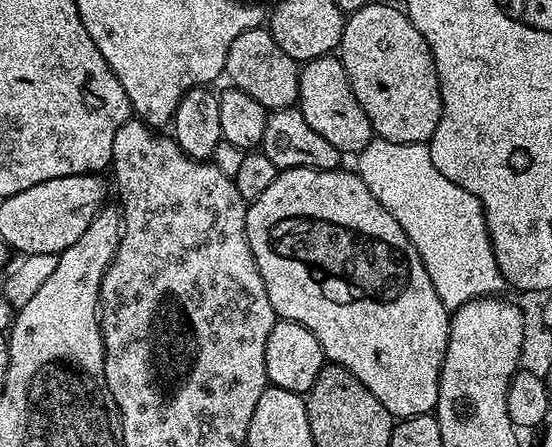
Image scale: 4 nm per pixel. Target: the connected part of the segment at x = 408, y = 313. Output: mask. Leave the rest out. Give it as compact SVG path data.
M340 167L331 170L315 170L314 168L287 168L278 171L275 182L271 187L259 194L245 209L245 229L251 246L251 254L259 266L259 274L263 278L263 286L267 286L267 298L271 298L271 306L274 313L282 320L290 320L296 324L302 324L319 342L319 346L325 352L326 361L343 366L387 406L387 410L394 418L406 416L428 416L437 407L439 398L439 378L443 358L449 341L450 309L443 306L439 294L435 294L435 286L431 286L431 278L423 266L423 258L419 258L419 250L411 246L411 238L403 234L403 226L391 218L391 214L367 190L367 186L357 177L356 171L341 172Z

